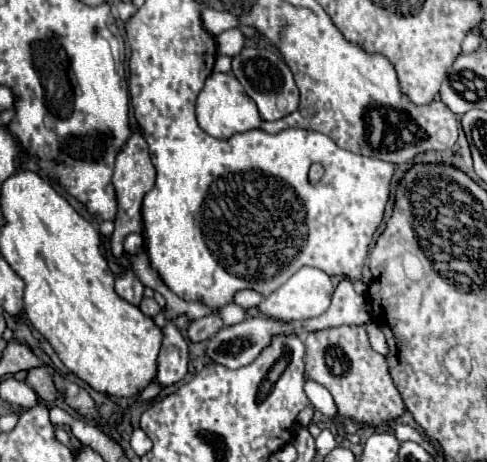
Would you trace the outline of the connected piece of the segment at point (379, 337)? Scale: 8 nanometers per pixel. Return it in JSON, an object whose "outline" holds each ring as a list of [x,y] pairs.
{"outline":[[[369,322],[365,328],[367,328],[367,336],[369,336],[369,342],[371,342],[371,348],[385,356],[387,354],[387,344],[385,344],[385,336],[379,330],[379,326],[375,322]]]}

